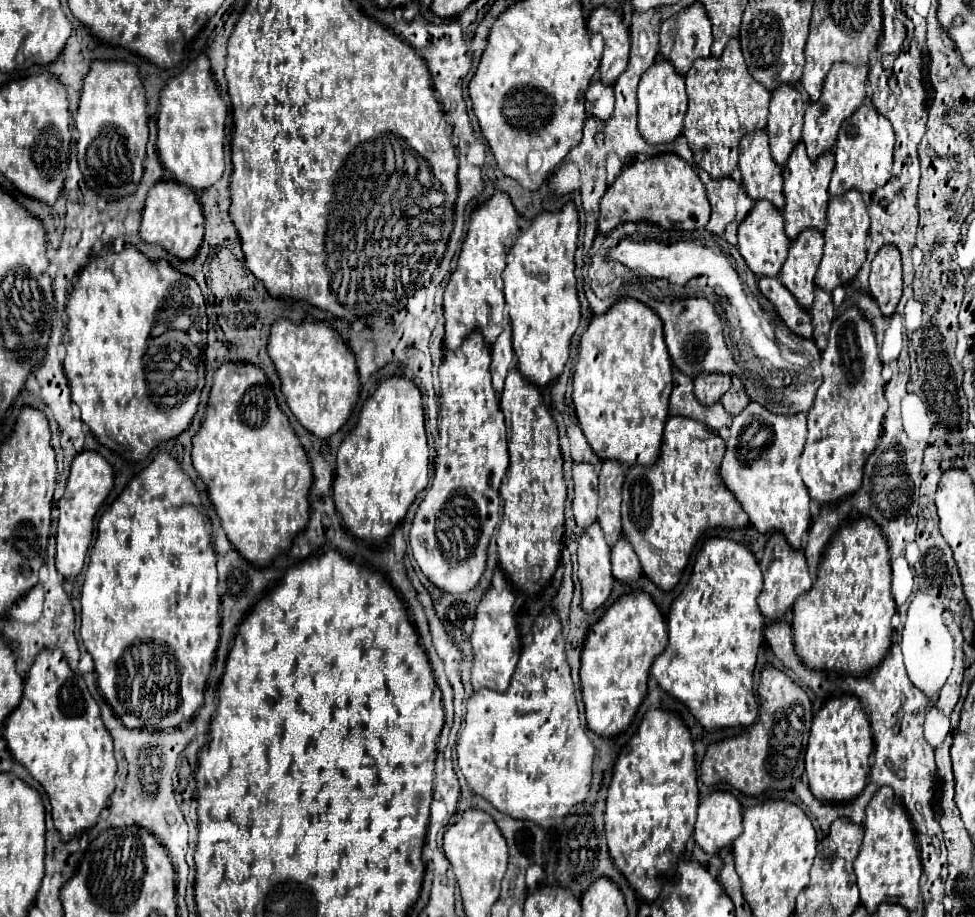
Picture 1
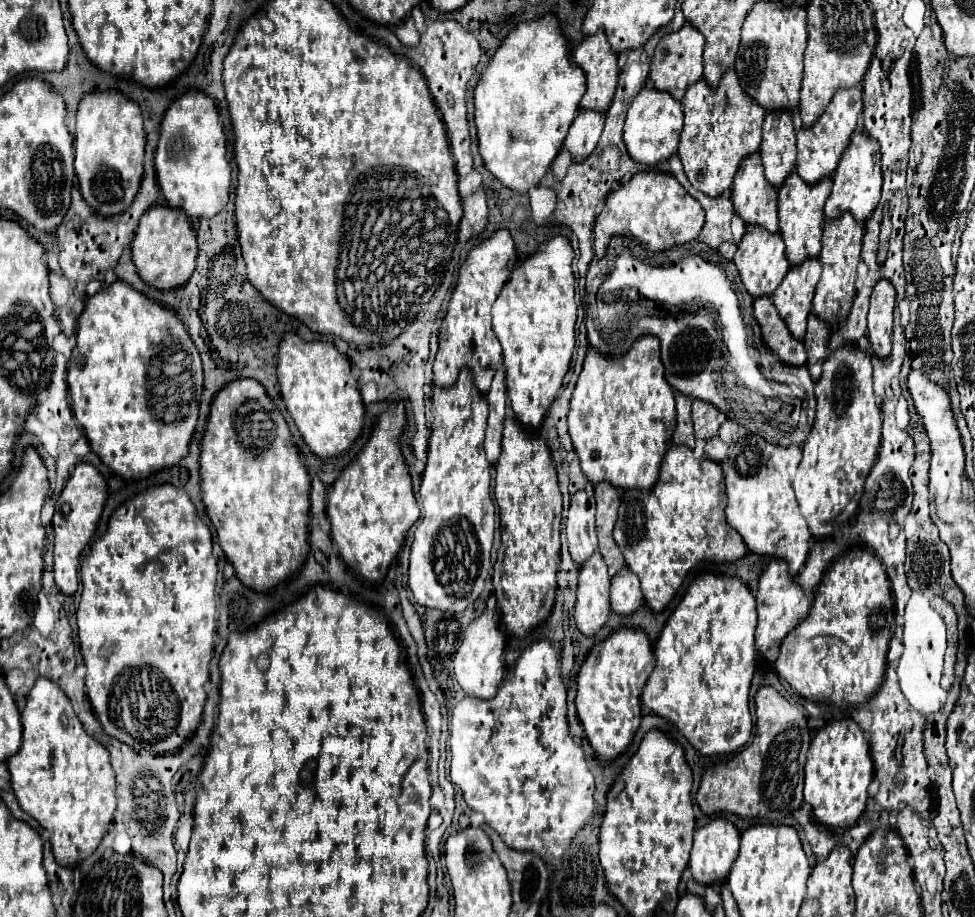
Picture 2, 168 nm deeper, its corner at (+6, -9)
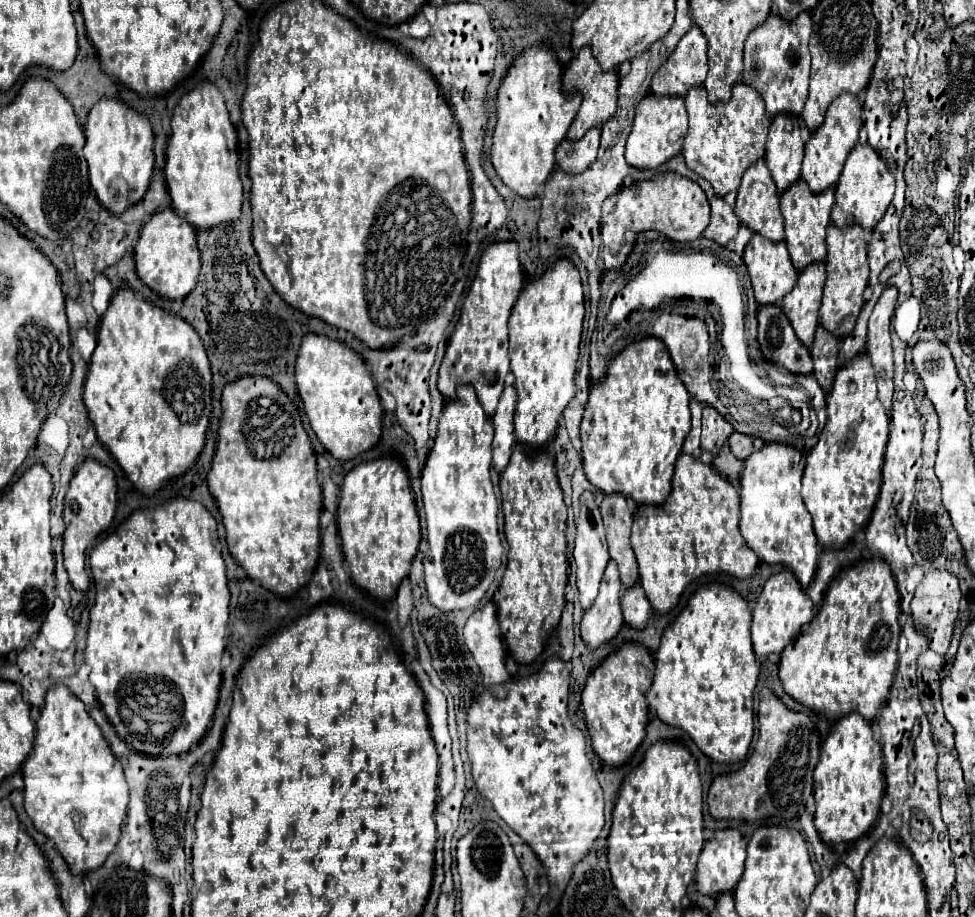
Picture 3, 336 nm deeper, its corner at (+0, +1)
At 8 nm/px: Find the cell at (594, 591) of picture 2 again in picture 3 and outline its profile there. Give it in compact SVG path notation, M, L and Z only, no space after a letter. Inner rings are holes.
M609 561L601 579L601 587L595 603L581 617L581 637L589 649L597 649L601 643L613 639L623 625L619 609L621 579L615 561Z

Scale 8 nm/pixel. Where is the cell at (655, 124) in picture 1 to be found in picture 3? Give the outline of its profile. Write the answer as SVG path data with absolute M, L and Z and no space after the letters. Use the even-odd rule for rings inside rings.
M649 93L639 101L639 105L635 109L633 129L627 139L625 159L629 165L637 165L639 169L655 169L681 151L685 133L687 133L685 99Z

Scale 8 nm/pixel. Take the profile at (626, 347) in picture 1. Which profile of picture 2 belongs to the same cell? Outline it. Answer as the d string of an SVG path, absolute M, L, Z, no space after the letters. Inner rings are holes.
M645 335L633 343L625 357L607 359L601 357L595 349L587 351L583 371L579 375L577 387L571 399L569 411L569 435L575 447L575 453L581 461L585 477L597 485L607 481L613 487L621 489L641 489L649 491L659 479L659 467L667 445L671 445L673 427L675 427L675 399L673 389L665 381L663 363L659 357L659 339Z

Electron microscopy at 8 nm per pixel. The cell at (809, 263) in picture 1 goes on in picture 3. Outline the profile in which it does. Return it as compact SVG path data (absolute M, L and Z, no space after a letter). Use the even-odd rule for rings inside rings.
M815 261L799 271L795 287L781 299L783 313L789 317L797 339L809 347L817 329L817 309L821 305L821 291L825 285L825 263Z

